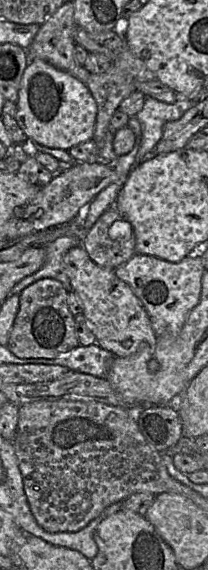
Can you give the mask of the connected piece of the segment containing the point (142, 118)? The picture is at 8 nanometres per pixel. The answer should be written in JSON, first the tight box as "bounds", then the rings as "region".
{"bounds":[136,97,192,165],"region":[[[145,97],[144,106],[136,115],[142,129],[137,165],[139,160],[142,162],[154,150],[163,135],[164,125],[180,119],[192,105],[192,101],[184,98],[178,98],[175,104],[168,104],[152,97]]]}

